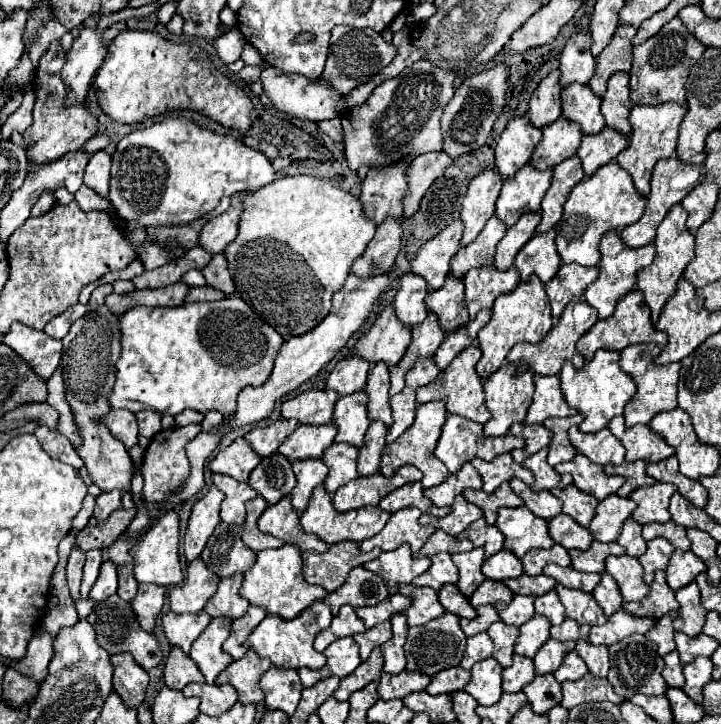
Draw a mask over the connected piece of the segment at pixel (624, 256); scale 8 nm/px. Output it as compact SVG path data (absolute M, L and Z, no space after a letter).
M619 230L607 232L601 240L601 262L599 262L599 278L585 290L585 300L599 312L599 318L607 318L613 314L615 304L621 296L631 292L637 284L637 272L649 266L655 258L655 244L643 248L629 248L623 244Z

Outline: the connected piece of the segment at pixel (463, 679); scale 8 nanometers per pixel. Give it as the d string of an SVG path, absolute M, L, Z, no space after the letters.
M455 666L455 668L447 668L443 672L437 672L429 686L425 688L429 694L437 696L437 694L451 694L451 692L457 692L457 690L463 690L467 686L467 680L469 680L469 672L463 670L461 666Z

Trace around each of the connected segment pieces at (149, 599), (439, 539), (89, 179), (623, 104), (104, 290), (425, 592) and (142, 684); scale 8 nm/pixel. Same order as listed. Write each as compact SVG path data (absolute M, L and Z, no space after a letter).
M139 584L139 592L131 604L139 624L143 630L153 632L155 620L163 608L165 602L165 588L163 586L149 586L149 584Z
M435 530L435 534L423 544L423 548L417 552L417 556L435 556L439 552L455 554L457 552L457 538L443 532L443 530Z
M103 150L93 154L89 164L87 164L87 170L85 170L85 186L95 190L99 196L107 196L109 170L111 170L111 156Z
M617 72L609 78L609 86L603 96L601 112L605 116L607 126L627 136L631 134L631 124L629 124L631 98L629 98L629 74L627 72Z
M104 284L97 287L91 294L91 300L89 300L89 308L93 310L93 306L102 306L104 304L106 296L112 292L112 284Z
M407 584L407 586L399 588L399 594L405 594L413 600L413 604L403 612L409 626L427 624L429 620L435 620L445 612L445 608L439 604L437 592L433 588L419 588L419 586Z
M129 654L111 656L113 664L113 688L129 708L137 708L145 700L149 676Z

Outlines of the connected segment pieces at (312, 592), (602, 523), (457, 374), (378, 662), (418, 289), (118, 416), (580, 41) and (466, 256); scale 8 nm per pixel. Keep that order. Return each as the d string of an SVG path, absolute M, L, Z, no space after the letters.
M285 544L283 548L277 548L277 550L259 552L255 564L245 572L245 580L241 584L241 594L243 594L243 598L249 600L249 604L263 606L269 614L279 614L285 620L295 618L301 610L305 610L317 598L327 596L325 588L311 586L303 580L301 552L299 552L299 548L295 548L295 544Z
M617 494L607 496L597 504L595 518L589 524L589 532L599 542L615 542L623 522L635 510L635 502L631 498L621 498Z
M471 344L467 346L439 376L435 382L423 386L417 390L417 404L425 404L425 402L431 402L431 400L447 400L447 410L451 414L459 414L459 416L465 416L473 422L479 422L479 424L485 424L489 420L489 410L485 408L485 396L483 396L483 384L481 384L481 378L479 374L475 372L475 364L479 362L481 358L481 348L479 344Z
M375 648L367 662L361 662L349 676L341 678L341 686L335 690L333 698L339 702L347 700L355 690L361 690L369 682L377 682L381 676L381 670L383 670L383 654L379 648Z
M407 272L399 278L399 290L395 296L395 310L397 310L397 318L403 324L415 326L415 324L421 324L425 320L425 316L427 316L427 306L425 306L427 292L429 292L427 282L421 276Z
M111 408L105 416L99 418L99 422L103 422L109 428L109 432L113 434L113 438L121 440L127 450L137 444L137 422L135 422L133 412Z
M579 32L573 34L563 52L561 52L561 86L569 86L573 82L587 84L595 74L595 58L591 54L591 34Z
M493 216L483 232L473 240L469 246L459 248L455 258L451 260L451 274L455 278L463 278L469 268L481 268L487 264L493 264L495 248L501 242L501 236L507 232L507 226L499 222L497 216Z

